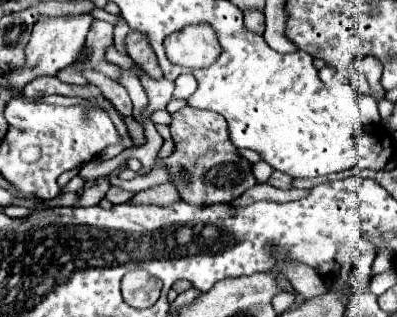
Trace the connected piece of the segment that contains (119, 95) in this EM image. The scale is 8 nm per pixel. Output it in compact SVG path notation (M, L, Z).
M85 72L85 78L101 88L101 92L105 94L105 98L109 98L115 104L115 108L117 108L119 114L123 114L125 118L133 116L129 94L127 94L127 90L121 84L113 82L111 78L107 78L107 76L99 74L99 72Z

